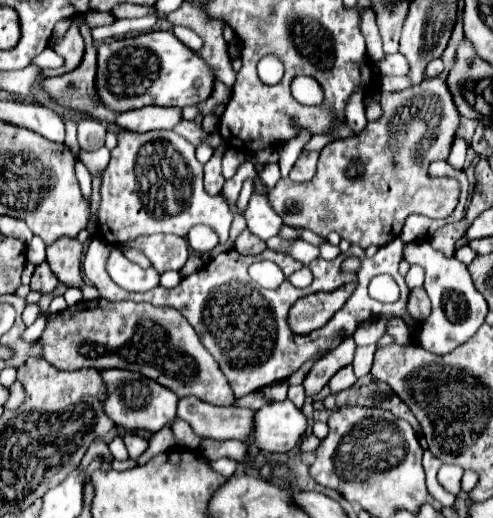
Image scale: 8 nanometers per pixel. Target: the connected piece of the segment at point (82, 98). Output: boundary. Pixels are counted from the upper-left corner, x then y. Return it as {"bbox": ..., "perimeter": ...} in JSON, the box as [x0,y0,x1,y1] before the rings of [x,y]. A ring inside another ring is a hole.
{"bbox":[38,22,116,122],"perimeter":[[[80,22],[80,34],[84,38],[84,44],[86,44],[86,50],[84,50],[84,60],[80,62],[80,66],[72,72],[66,72],[62,76],[54,76],[54,78],[44,78],[38,82],[38,88],[48,94],[54,102],[58,102],[60,106],[64,106],[66,110],[72,110],[72,112],[80,112],[84,116],[90,114],[90,118],[94,120],[100,120],[100,122],[114,122],[116,118],[116,112],[104,108],[100,102],[98,102],[98,96],[96,96],[96,84],[94,84],[94,78],[96,78],[96,48],[94,48],[94,40],[90,36],[90,26],[86,22]]]}

